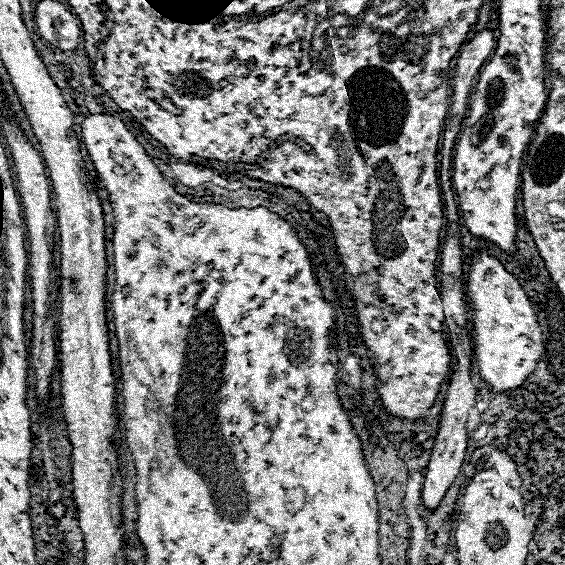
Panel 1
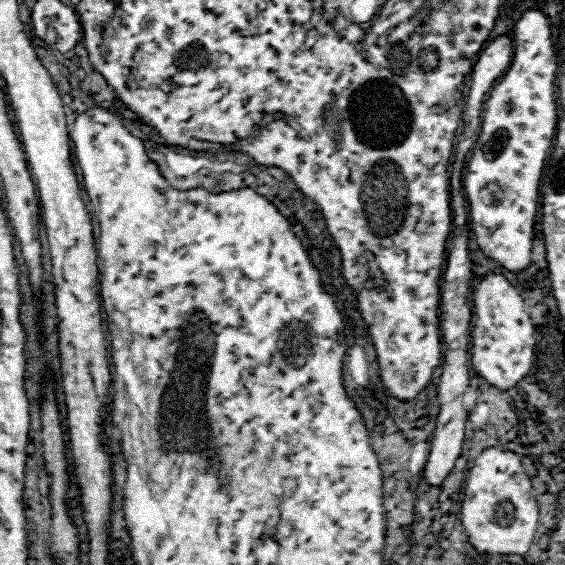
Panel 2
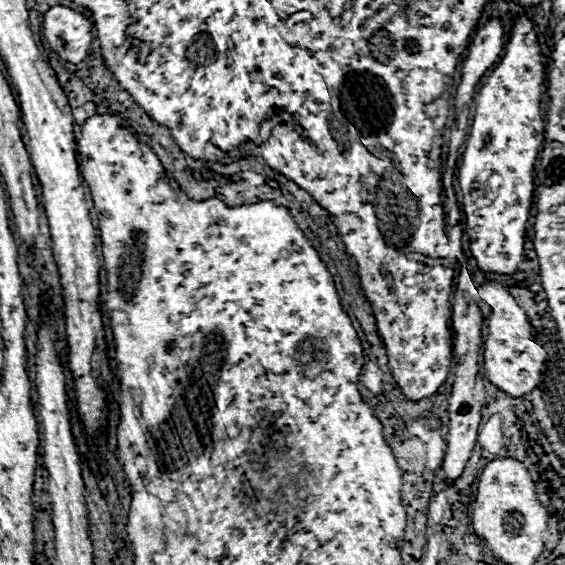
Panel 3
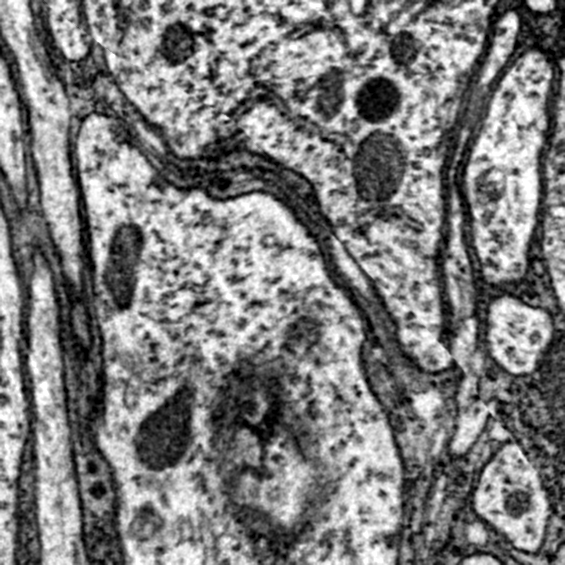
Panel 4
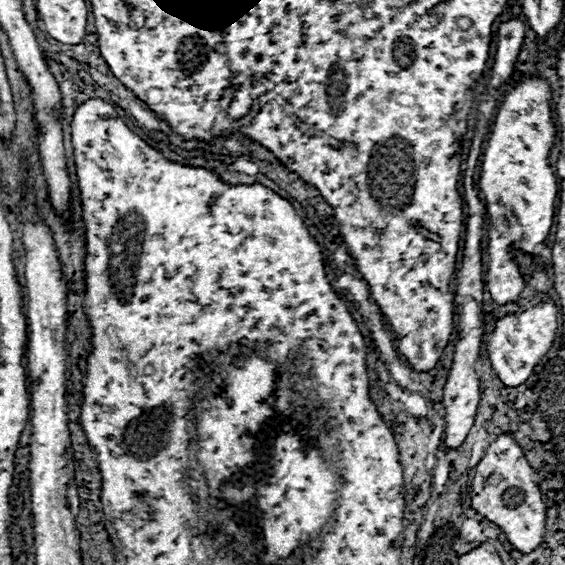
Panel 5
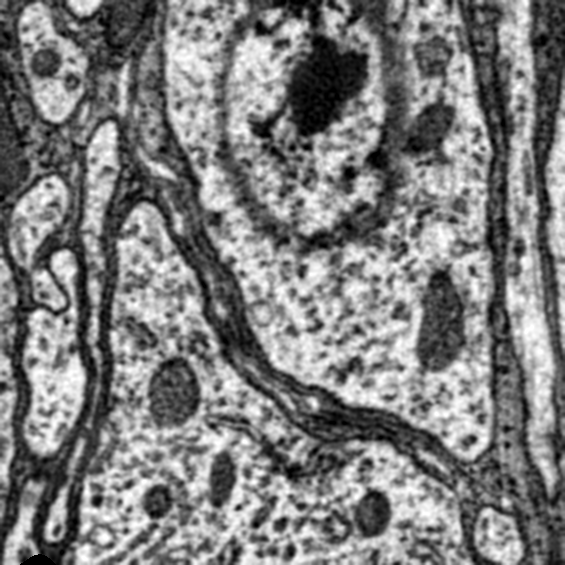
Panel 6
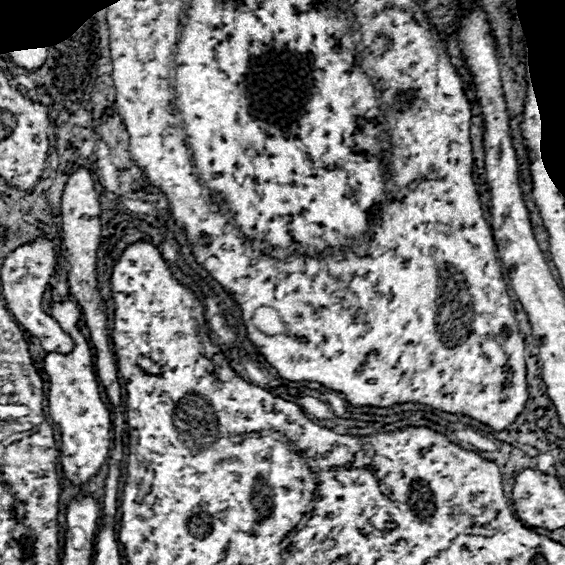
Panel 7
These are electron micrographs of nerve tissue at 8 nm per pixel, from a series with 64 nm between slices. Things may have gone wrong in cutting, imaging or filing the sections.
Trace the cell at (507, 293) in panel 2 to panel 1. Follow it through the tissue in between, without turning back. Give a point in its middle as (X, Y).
(509, 330)

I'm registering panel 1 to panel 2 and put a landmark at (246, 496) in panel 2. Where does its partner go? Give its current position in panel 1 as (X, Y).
(251, 511)

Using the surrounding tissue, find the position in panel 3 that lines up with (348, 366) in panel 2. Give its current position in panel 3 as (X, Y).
(360, 379)

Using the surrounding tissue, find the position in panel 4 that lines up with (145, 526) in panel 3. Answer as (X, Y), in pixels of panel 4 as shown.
(144, 520)

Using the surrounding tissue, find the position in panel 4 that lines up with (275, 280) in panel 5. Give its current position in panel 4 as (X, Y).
(277, 276)

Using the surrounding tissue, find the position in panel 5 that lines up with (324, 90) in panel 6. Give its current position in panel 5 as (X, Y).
(250, 481)

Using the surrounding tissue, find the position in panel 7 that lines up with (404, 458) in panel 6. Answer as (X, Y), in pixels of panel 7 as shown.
(439, 435)

